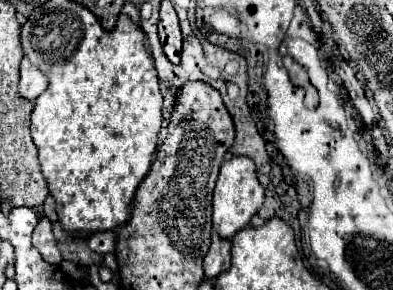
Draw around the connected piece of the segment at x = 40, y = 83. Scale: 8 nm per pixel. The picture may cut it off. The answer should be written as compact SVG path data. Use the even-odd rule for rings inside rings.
M23 58L21 62L21 82L19 82L19 90L21 96L27 100L35 100L45 88L47 88L47 78L45 74L41 74L41 70L37 70L37 66L33 66L29 62L29 58Z

